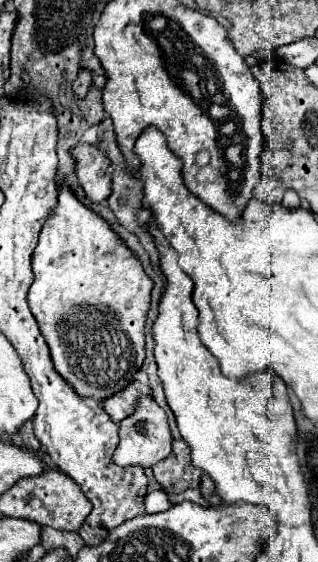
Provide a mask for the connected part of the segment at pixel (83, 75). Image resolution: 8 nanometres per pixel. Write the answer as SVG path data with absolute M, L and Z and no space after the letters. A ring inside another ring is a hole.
M82 68L78 78L76 78L76 84L74 84L74 92L78 94L78 98L84 98L86 92L90 90L92 86L92 72L88 68Z

